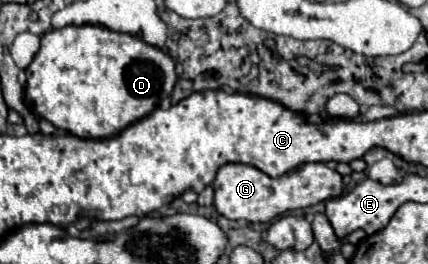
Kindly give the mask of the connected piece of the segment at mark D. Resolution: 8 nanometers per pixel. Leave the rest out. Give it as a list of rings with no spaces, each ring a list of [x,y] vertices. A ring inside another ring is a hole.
[[[72,24],[60,30],[48,30],[40,38],[40,50],[34,56],[32,64],[26,68],[24,98],[36,116],[46,118],[58,130],[86,140],[96,140],[116,136],[124,128],[128,128],[128,124],[134,124],[136,120],[148,116],[160,104],[160,100],[172,94],[176,78],[176,64],[164,50],[146,44],[136,36],[118,34],[104,26]]]

